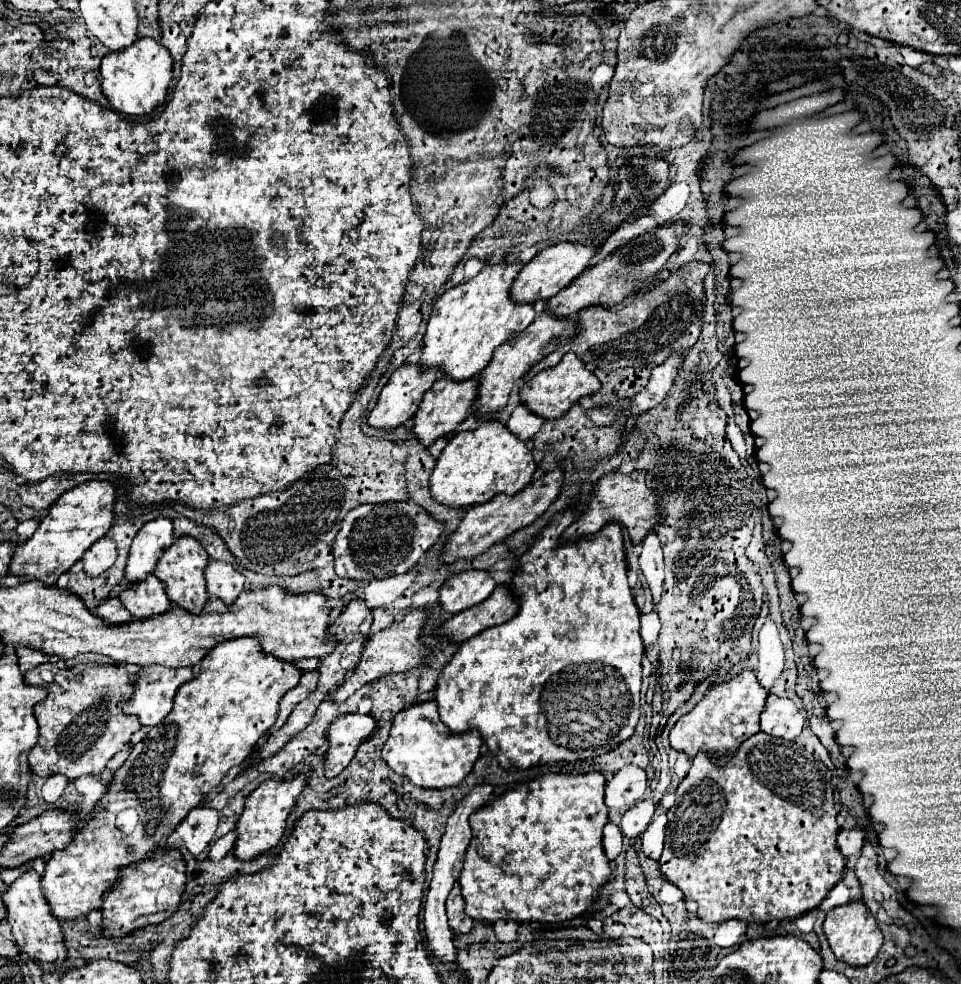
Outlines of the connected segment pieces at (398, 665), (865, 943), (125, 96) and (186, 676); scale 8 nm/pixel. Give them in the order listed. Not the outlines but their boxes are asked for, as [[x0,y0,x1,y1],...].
[[335,609,429,703],[823,899,883,965],[101,37,173,115],[125,667,193,727]]

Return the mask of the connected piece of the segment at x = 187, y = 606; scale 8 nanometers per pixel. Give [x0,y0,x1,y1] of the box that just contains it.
[155,537,209,615]

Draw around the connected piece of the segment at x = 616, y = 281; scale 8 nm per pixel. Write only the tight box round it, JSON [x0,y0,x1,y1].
[545,223,685,317]

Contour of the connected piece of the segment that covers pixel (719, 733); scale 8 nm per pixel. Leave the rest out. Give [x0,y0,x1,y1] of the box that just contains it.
[669,669,767,761]

